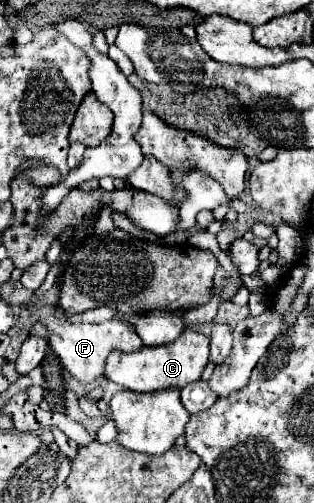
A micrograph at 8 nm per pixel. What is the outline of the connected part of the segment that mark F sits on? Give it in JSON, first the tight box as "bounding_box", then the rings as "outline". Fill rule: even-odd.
{"bounding_box":[36,303,144,383],"outline":[[[44,303],[40,307],[36,307],[38,313],[38,321],[42,321],[48,331],[50,331],[50,347],[54,349],[54,353],[60,357],[62,367],[80,383],[92,383],[104,377],[104,365],[106,359],[112,351],[122,351],[122,353],[132,353],[138,351],[140,347],[144,347],[142,339],[138,337],[136,331],[132,331],[128,325],[124,325],[118,319],[108,321],[108,325],[72,325],[68,321],[56,319],[56,307]]]}

